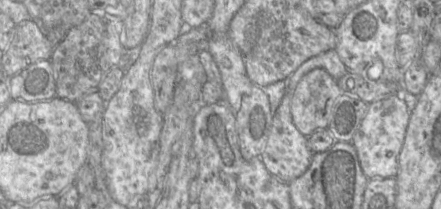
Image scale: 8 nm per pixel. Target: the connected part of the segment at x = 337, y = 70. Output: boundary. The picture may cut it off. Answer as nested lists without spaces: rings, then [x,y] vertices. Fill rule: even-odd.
[[[330,50],[315,56],[303,63],[287,80],[287,90],[293,92],[301,79],[315,69],[327,71],[336,81],[348,73],[335,50]]]

